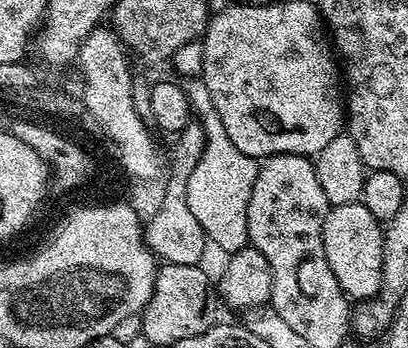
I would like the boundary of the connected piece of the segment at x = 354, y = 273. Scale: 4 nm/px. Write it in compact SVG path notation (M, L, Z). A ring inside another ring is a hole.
M360 203L336 205L324 219L322 238L324 255L328 255L328 265L336 275L336 281L355 302L376 297L382 287L382 260L384 259L383 226Z

